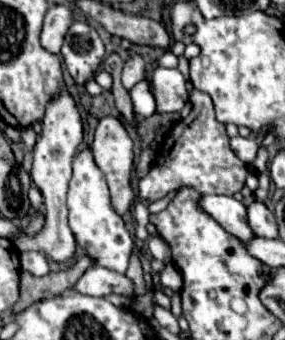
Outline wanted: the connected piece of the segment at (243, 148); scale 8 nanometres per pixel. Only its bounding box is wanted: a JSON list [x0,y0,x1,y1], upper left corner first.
[231,136,259,166]

